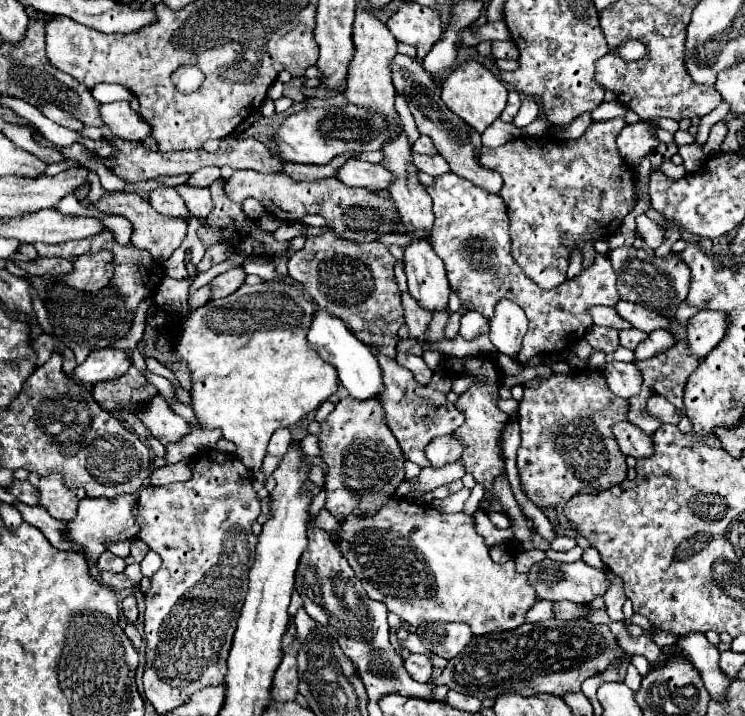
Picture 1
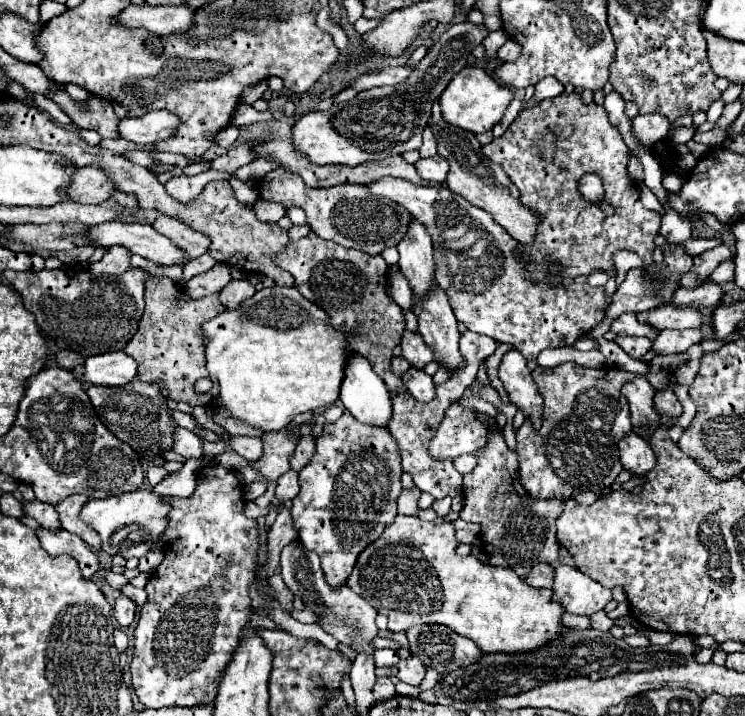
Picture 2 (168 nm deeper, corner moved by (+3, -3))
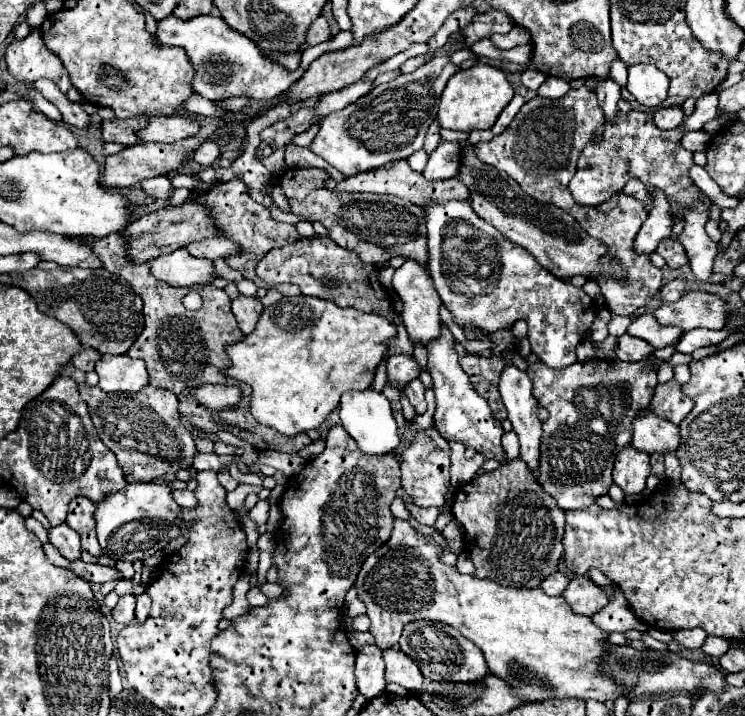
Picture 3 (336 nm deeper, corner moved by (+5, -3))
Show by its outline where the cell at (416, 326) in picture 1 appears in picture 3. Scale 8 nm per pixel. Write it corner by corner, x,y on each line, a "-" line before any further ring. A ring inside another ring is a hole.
398,354
388,358
388,380
398,386
406,386
410,380
418,378
420,372
422,368
414,356

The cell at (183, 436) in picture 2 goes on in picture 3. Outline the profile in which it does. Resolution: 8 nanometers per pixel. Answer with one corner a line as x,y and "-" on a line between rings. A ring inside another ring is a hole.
196,452
196,458
194,458
192,466
196,470
214,470
214,472
218,472
220,468
230,468
230,462
232,462
232,456
216,456
216,454

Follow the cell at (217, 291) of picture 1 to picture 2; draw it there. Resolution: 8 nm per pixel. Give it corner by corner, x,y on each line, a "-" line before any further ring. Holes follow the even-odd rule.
232,280
222,292
220,292
220,300
228,310
236,310
240,308
240,304
254,296
254,286
248,280

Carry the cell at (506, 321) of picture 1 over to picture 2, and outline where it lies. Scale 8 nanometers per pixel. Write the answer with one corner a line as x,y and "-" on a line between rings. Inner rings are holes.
510,350
500,364
498,378
504,384
504,390
518,410
524,412
524,418
538,432
542,426
542,396
538,392
536,382
526,366
526,360
518,354
518,350

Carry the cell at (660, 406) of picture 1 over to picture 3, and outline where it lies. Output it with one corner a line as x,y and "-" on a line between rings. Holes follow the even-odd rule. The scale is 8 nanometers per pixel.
670,380
666,384
656,386
650,408
660,418
680,424
688,416
688,412
694,408
694,402
686,394
682,394
680,384
676,380

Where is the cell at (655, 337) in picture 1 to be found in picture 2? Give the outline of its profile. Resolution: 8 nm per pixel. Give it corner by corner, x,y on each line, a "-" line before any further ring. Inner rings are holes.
662,330
652,342
652,350
660,354
680,354
702,342
700,330

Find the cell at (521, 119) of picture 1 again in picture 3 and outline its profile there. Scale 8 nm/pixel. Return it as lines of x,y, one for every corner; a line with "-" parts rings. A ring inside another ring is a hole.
548,76
546,82
538,88
538,96
542,96
542,98
552,98
552,100
554,100
554,98
564,96
568,90
570,90
570,84
568,84
566,80

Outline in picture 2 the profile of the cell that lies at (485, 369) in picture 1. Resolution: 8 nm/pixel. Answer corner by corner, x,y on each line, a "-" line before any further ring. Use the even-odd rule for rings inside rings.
482,414
482,420
490,426
488,444
474,452
478,464
470,474
464,474
464,506
460,510
460,518
480,524
480,540
484,552
490,556
488,564
512,568
518,578
526,578
532,566
540,562
552,564
558,560
560,544
556,540
556,520
564,510
564,500
538,500
530,494
518,496
514,490
518,454
506,446
504,436
494,428
492,418

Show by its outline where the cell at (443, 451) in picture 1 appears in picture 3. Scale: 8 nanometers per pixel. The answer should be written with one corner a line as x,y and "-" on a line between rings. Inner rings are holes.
442,322
442,334
436,342
428,342
428,372
432,376
434,392
436,392
436,414
434,414
434,426
446,440
456,440
464,444
466,448
474,448
476,452
482,452
486,458
498,458
502,460
502,444
500,438
504,434
500,420
492,416
492,410
488,402
476,394
476,388
470,384
468,374
460,370
460,356
454,348
454,336
448,328
448,324

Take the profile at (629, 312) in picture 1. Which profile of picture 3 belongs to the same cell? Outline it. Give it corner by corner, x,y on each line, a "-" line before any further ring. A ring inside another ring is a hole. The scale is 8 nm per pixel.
688,292
678,302
664,302
654,310
654,316
660,324
678,326
680,330
720,330
724,328
726,314
726,302
708,292

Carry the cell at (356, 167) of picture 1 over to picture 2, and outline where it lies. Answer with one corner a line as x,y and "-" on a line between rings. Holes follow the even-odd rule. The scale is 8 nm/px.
382,178
382,182
374,182
374,186
368,188
378,196
386,196
402,204
412,214
412,218
428,230
434,242
436,284
446,292
458,322
464,324
468,330
476,334
486,334
496,342
510,342
526,360
536,360
536,356
546,348
572,346
578,338
590,334
592,328
604,318
608,308
604,298
604,288
592,288
586,282
584,284
572,282
570,286
564,284
554,286
544,280
540,282
534,280
524,270
524,262
516,258
520,248
518,242
500,224
496,224
486,210
472,206
468,200
450,192
446,186
424,188
424,186
414,186
410,182
402,182
400,178
394,180

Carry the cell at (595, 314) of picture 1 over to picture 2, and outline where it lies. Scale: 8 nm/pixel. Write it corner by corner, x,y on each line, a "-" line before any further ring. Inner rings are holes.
622,314
620,318
614,320
610,330
618,336
646,336
650,340
654,340
658,336
658,330
654,326
638,322
638,318
634,314

